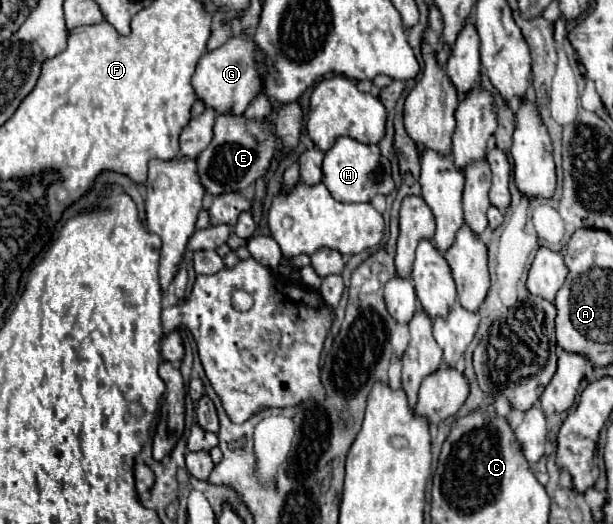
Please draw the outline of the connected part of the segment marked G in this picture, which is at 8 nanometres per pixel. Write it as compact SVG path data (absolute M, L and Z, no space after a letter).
M244 33L238 37L232 35L226 45L202 55L192 77L192 87L206 109L214 109L220 115L242 115L262 87L262 83L258 83L258 59L254 59L252 39Z

